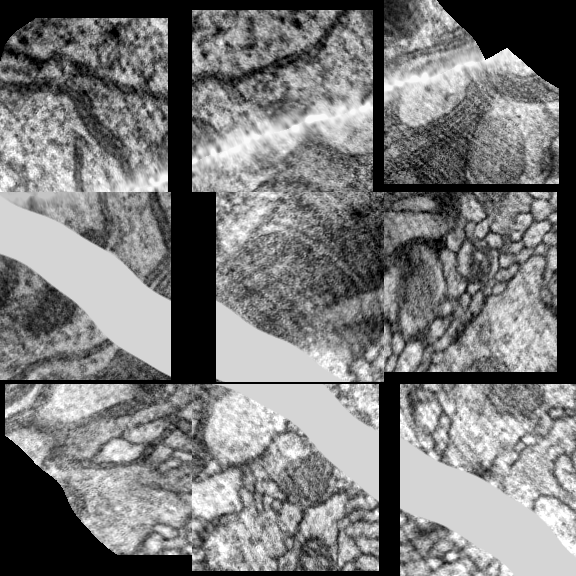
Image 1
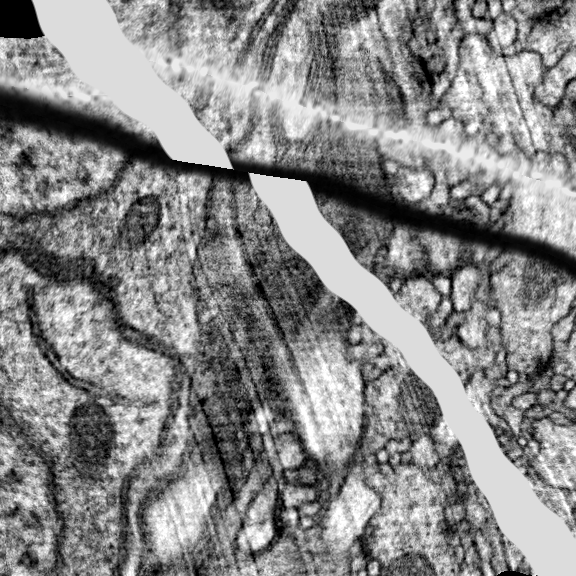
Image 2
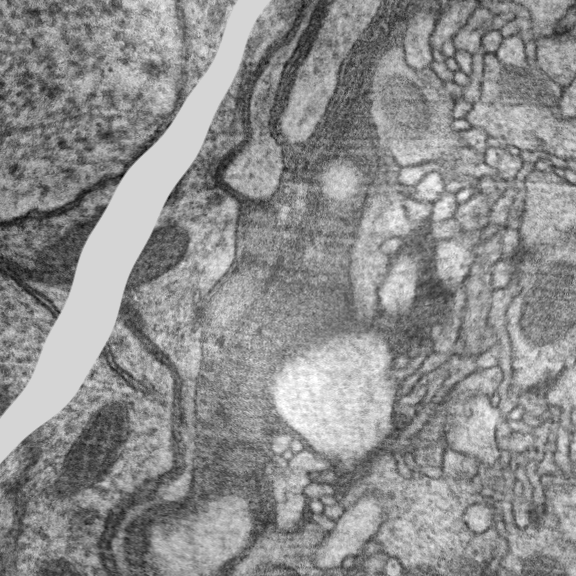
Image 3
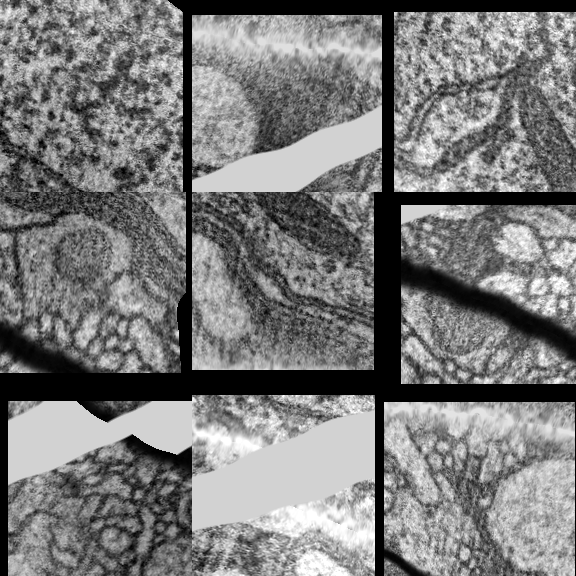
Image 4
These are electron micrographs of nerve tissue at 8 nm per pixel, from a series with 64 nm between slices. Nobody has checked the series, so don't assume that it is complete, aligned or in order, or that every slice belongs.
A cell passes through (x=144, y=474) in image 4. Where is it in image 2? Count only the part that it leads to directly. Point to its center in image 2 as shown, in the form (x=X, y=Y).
(x=523, y=403)

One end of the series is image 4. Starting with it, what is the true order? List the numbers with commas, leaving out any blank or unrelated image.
4, 3, 2, 1

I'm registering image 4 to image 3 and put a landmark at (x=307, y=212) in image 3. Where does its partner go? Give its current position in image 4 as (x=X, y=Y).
(x=192, y=549)

